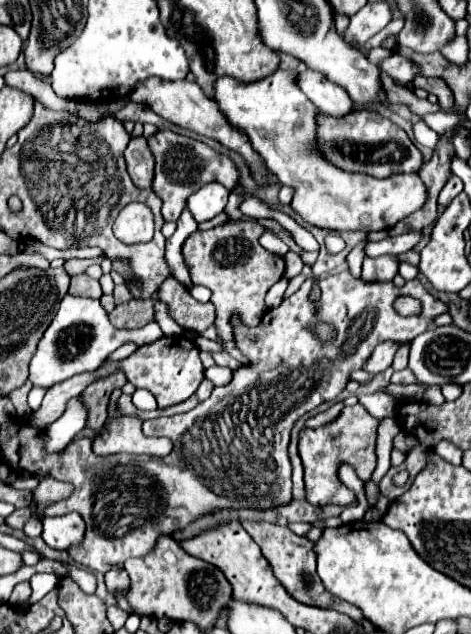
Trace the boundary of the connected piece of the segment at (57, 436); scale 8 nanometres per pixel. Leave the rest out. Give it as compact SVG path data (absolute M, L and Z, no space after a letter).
M70 401L66 413L56 421L52 423L48 429L46 429L46 449L50 453L58 451L60 447L64 449L64 443L70 443L74 435L78 435L84 427L84 415L86 411L82 409L80 401Z

